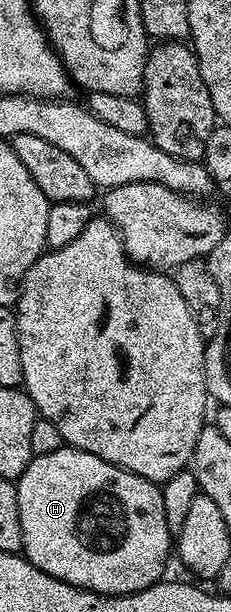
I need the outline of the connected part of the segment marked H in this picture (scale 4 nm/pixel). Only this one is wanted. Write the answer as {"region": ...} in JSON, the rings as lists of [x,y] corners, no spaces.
{"region":[[[62,445],[56,452],[48,452],[48,456],[33,457],[24,468],[24,472],[16,479],[18,499],[20,500],[20,528],[24,531],[22,554],[40,572],[52,576],[56,580],[64,580],[82,590],[91,590],[97,594],[113,596],[116,594],[135,594],[144,588],[154,586],[163,581],[166,561],[172,558],[172,532],[168,528],[168,520],[164,520],[164,496],[159,483],[150,482],[144,476],[136,476],[116,464],[108,464],[108,460],[100,460],[100,456],[92,456],[92,452],[78,450],[75,446]]]}

